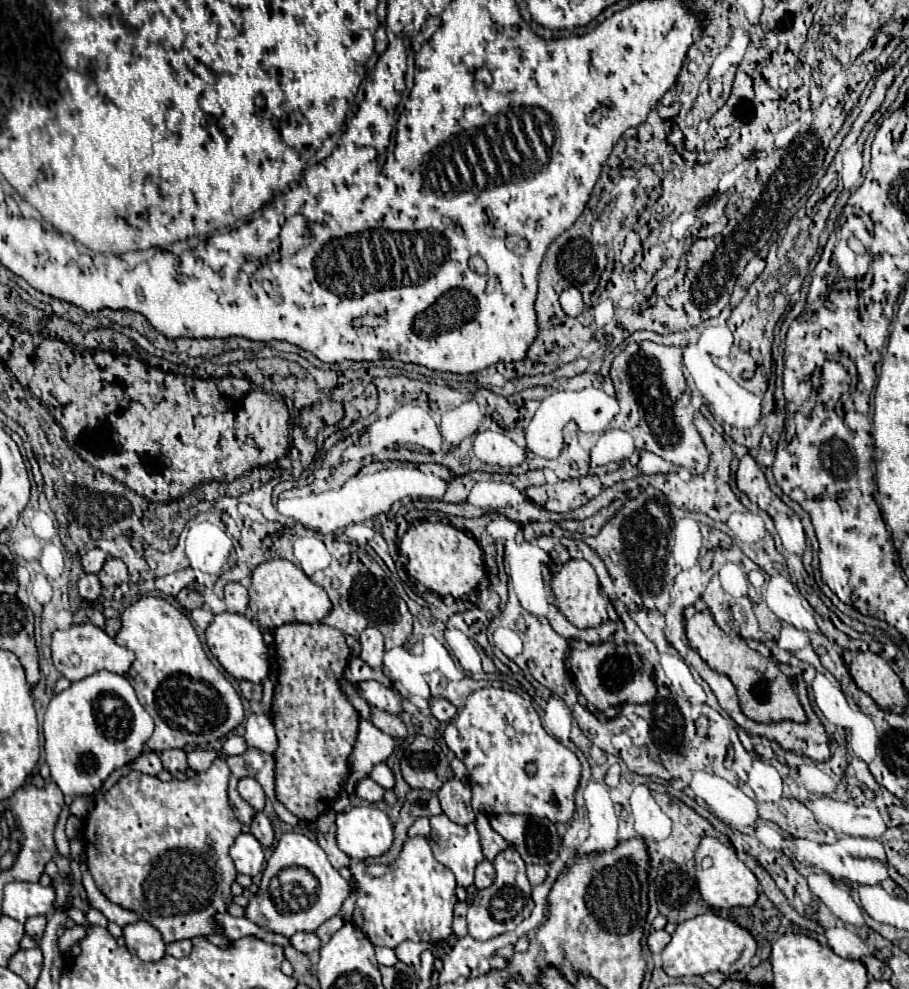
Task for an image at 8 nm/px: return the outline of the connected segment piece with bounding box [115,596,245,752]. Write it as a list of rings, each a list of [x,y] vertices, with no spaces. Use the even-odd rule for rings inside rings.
[[[145,596],[125,608],[123,626],[115,642],[135,652],[135,662],[125,674],[141,706],[155,720],[155,732],[143,752],[169,748],[205,748],[241,724],[243,704],[231,682],[211,664],[189,618],[163,598]]]

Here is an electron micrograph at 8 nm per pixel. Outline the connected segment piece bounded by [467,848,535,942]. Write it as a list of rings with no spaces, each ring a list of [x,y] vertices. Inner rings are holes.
[[[507,848],[501,852],[501,856],[497,856],[493,860],[493,866],[495,866],[495,874],[497,874],[493,884],[485,890],[479,890],[475,902],[469,906],[469,912],[467,912],[469,936],[473,936],[475,940],[481,940],[481,942],[491,940],[505,932],[513,932],[525,918],[531,916],[531,912],[535,908],[535,904],[531,900],[533,888],[527,880],[523,858],[513,848]]]

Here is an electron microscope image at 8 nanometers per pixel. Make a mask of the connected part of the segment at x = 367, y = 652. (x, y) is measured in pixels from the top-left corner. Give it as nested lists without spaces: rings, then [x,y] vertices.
[[[365,628],[361,632],[359,642],[361,642],[361,660],[367,662],[371,668],[381,668],[383,654],[385,654],[383,634],[375,628]]]

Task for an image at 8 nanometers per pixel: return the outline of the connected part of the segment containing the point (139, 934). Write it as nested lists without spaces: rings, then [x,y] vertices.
[[[137,920],[133,924],[123,926],[123,938],[131,954],[139,956],[147,962],[157,962],[165,956],[165,942],[161,934],[145,920]]]

